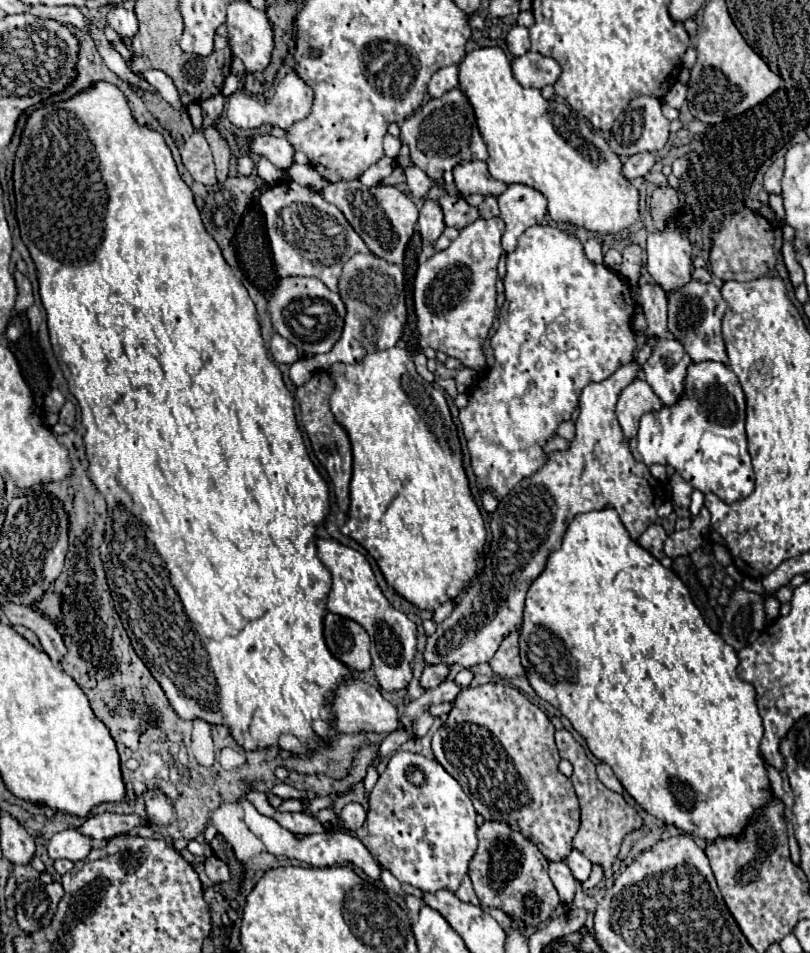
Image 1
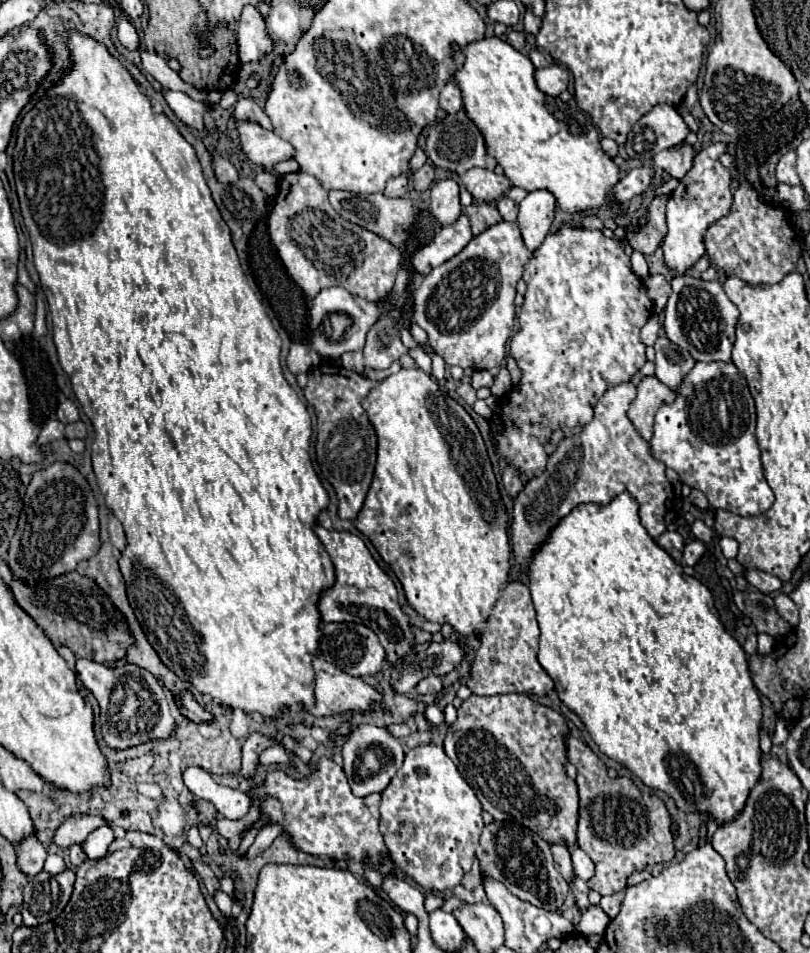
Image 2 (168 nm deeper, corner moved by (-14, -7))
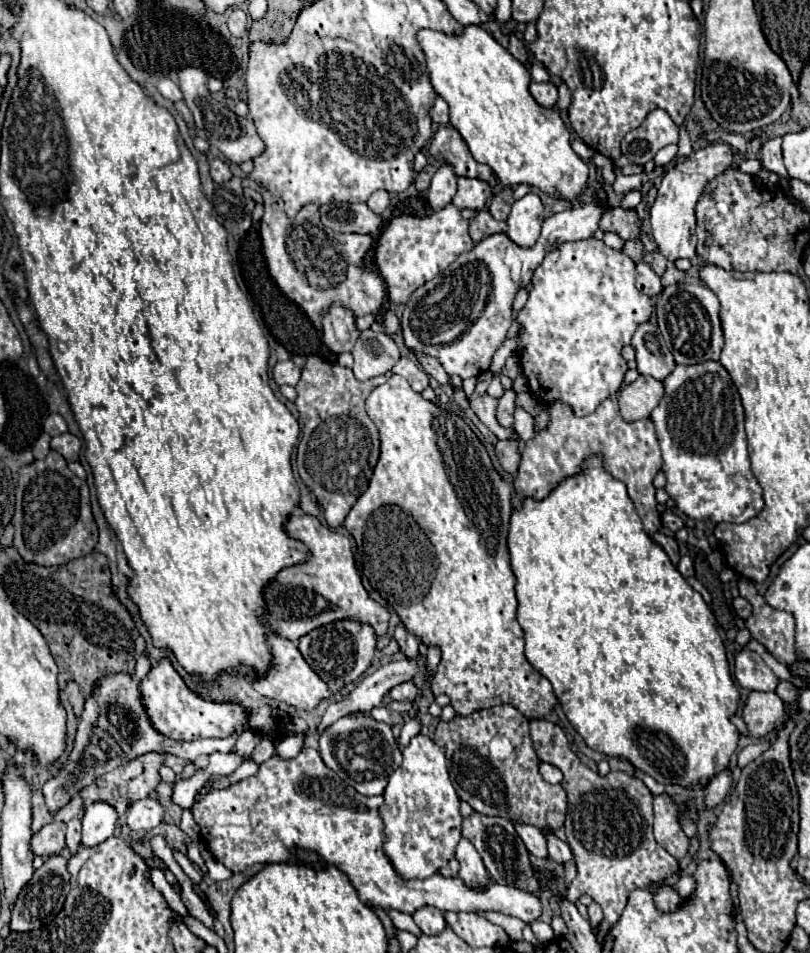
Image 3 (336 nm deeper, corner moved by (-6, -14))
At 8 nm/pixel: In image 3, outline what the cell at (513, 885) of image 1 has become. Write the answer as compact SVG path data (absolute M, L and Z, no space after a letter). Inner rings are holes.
M474 812L462 820L462 836L470 838L470 842L476 846L486 870L490 872L490 878L494 878L496 882L506 882L510 886L518 886L522 890L530 890L532 894L540 896L538 882L534 882L534 874L530 874L532 862L528 858L528 850L526 850L524 842L518 838L510 820Z

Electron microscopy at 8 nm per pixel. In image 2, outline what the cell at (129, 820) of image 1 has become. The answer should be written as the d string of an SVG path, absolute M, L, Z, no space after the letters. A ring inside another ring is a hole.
M72 815L56 829L54 843L60 847L72 847L74 843L84 843L84 839L102 825L106 825L106 819L102 817Z

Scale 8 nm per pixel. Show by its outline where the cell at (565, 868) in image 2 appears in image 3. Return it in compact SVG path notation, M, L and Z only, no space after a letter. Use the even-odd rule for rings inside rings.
M512 822L518 836L522 838L522 842L526 844L528 852L532 852L534 856L538 858L546 858L548 856L548 850L546 850L546 838L544 834L536 828L536 826L530 826L530 824L520 824L520 822Z

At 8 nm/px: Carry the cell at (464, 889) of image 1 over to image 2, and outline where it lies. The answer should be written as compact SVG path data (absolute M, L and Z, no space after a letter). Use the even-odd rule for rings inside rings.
M474 863L472 871L466 873L466 879L462 879L462 885L464 885L464 889L468 889L468 891L474 891L478 885L482 885L482 877L480 877L480 867L478 867L478 863Z

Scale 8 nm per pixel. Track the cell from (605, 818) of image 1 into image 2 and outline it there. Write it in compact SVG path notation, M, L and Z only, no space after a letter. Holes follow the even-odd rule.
M568 737L566 747L568 761L578 769L578 847L588 853L596 865L596 875L588 881L588 887L600 895L612 895L626 885L626 879L632 871L640 871L646 865L670 861L674 857L670 815L658 797L640 793L632 779L610 779L602 759L580 739Z

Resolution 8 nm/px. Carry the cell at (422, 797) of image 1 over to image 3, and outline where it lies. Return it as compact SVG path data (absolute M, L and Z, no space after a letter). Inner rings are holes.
M416 734L410 744L402 752L404 760L398 766L398 770L388 778L388 786L384 790L384 804L380 808L380 816L384 820L384 832L386 842L384 850L386 856L392 860L396 872L404 878L428 878L438 872L438 868L446 866L450 858L454 858L454 846L458 844L458 838L462 836L462 816L458 810L460 798L450 782L444 752L440 746L436 746L426 734Z

